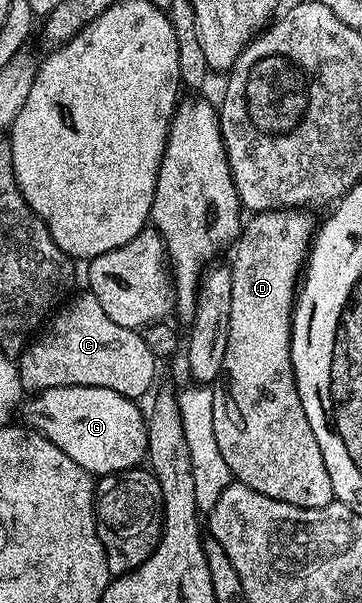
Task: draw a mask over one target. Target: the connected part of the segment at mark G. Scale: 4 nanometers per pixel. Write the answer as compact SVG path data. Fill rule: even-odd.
M57 386L44 392L34 393L24 399L21 404L22 423L32 432L39 432L53 446L65 450L77 466L81 466L92 477L112 476L115 472L128 472L144 463L147 454L147 422L145 412L138 408L136 401L129 396L117 394L117 390L109 390L101 386Z

